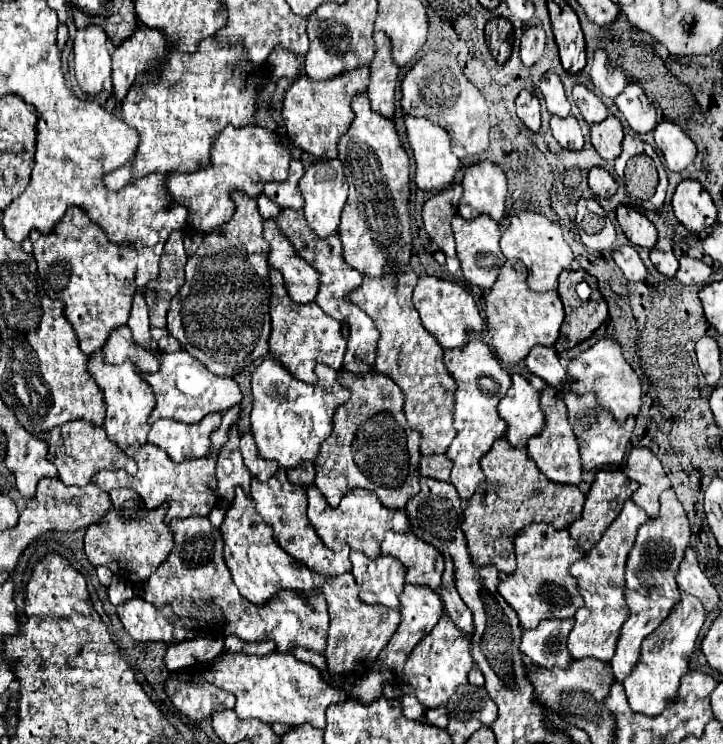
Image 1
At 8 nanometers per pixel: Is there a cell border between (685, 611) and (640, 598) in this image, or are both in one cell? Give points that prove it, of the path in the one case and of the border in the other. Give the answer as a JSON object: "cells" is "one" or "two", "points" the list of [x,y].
{"cells":"two","points":[[627,677],[632,673],[632,668],[640,659],[642,642],[656,628],[659,628],[672,613],[676,604],[681,600],[681,593]]}

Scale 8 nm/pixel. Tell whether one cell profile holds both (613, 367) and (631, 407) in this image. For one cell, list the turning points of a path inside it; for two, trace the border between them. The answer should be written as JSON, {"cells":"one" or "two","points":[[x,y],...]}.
{"cells":"one","points":[[624,388]]}

